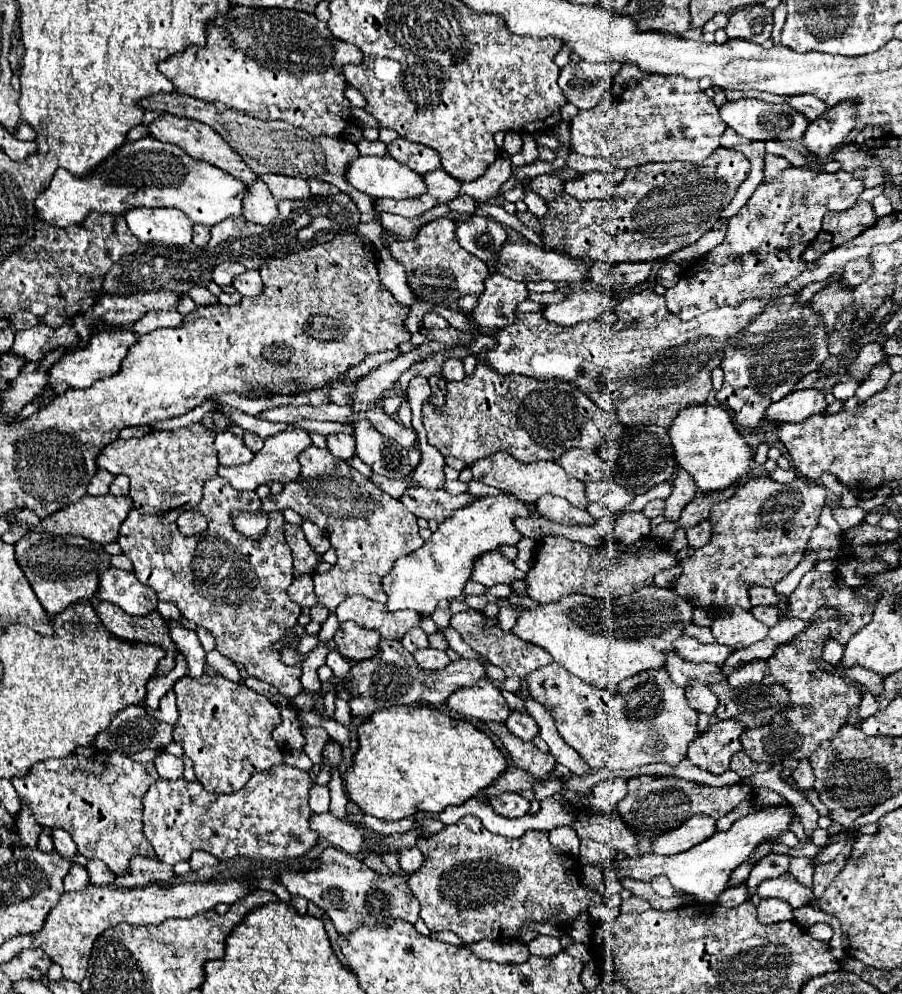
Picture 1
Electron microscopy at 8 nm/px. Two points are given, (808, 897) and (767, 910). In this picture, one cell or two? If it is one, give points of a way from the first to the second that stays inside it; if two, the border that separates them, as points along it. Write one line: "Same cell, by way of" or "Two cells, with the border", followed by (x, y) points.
Two cells, with the border (762, 899), (780, 898), (780, 900), (785, 900), (786, 902), (788, 902), (788, 904), (790, 904), (790, 906), (792, 906), (793, 909)

